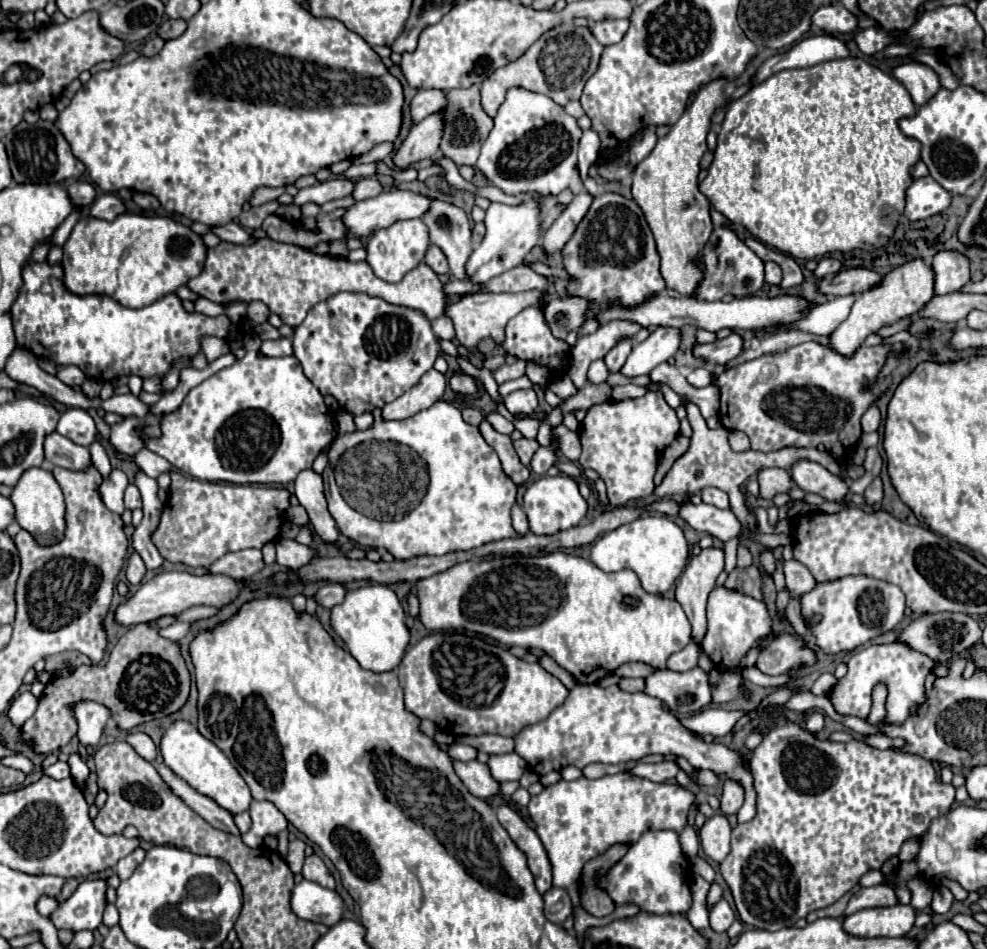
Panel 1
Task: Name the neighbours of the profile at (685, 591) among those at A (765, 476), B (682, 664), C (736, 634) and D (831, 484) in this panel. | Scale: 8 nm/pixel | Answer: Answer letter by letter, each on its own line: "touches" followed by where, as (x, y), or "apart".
A: apart
B: touches (696, 643)
C: touches (706, 615)
D: apart

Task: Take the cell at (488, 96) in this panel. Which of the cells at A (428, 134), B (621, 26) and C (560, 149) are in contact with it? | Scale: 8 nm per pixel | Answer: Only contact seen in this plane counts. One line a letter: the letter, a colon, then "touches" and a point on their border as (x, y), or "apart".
A: apart
B: touches (596, 37)
C: touches (528, 89)

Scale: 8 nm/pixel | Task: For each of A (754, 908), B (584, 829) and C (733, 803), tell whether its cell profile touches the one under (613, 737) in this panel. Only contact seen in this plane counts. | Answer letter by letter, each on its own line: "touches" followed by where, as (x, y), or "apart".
A: touches (755, 791)
B: touches (603, 763)
C: touches (743, 792)

